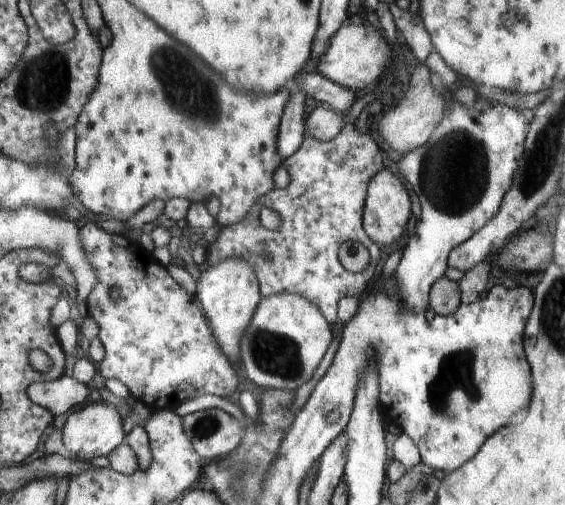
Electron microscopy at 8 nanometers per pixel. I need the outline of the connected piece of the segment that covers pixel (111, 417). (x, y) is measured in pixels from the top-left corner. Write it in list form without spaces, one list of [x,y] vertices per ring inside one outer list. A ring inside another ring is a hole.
[[[90,403],[77,411],[73,411],[64,425],[65,452],[77,453],[79,459],[88,461],[95,457],[109,457],[120,445],[123,445],[125,437],[125,421],[119,413],[119,409],[107,403]]]

